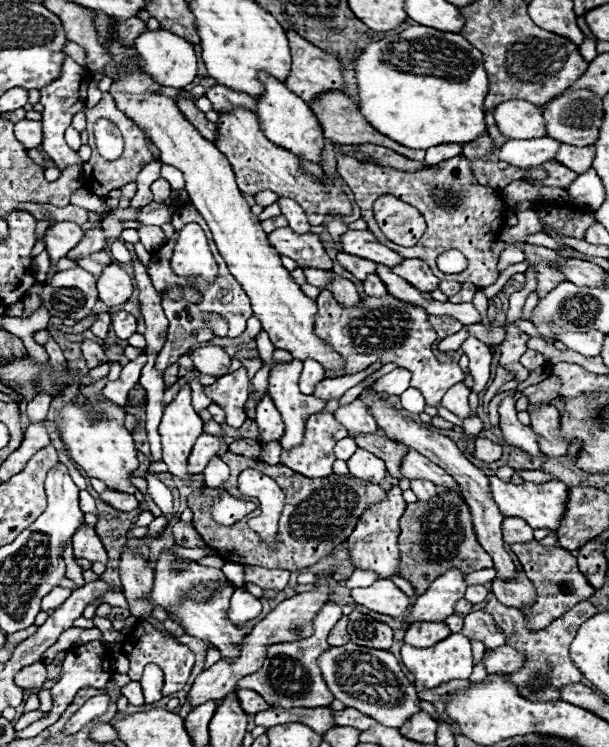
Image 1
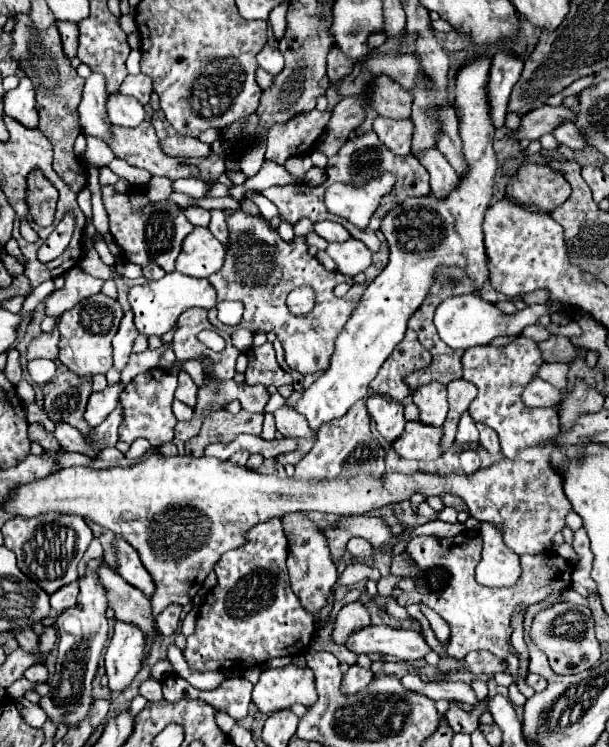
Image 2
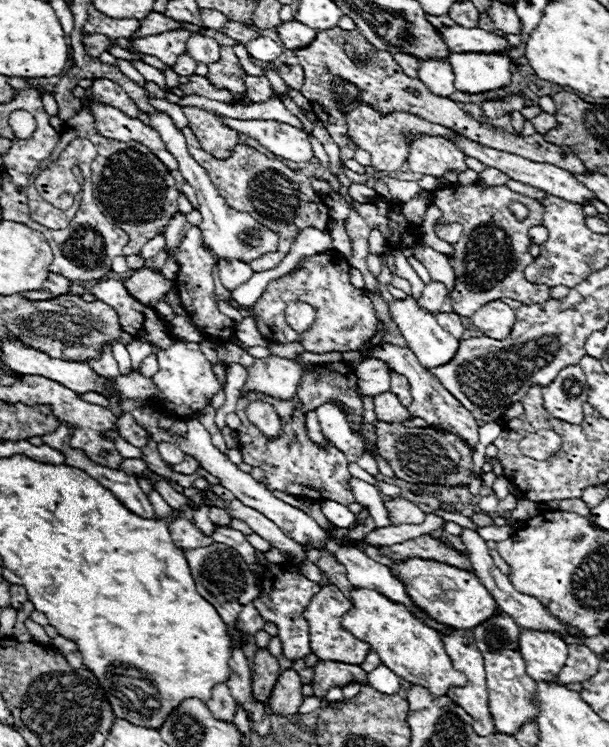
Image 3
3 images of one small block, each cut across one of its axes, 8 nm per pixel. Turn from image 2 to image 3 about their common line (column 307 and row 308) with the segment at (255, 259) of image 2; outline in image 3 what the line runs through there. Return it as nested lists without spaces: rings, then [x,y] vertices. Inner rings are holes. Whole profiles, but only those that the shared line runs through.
[[[336,250],[306,256],[298,262],[298,268],[294,272],[272,280],[262,292],[262,296],[258,298],[258,302],[246,310],[252,314],[260,334],[268,342],[290,344],[302,340],[304,348],[316,354],[362,350],[362,346],[376,334],[378,320],[376,320],[372,300],[364,294],[364,290],[358,290],[350,284],[348,272],[350,266],[346,258],[340,256],[340,252]],[[296,300],[308,302],[316,310],[316,320],[312,328],[308,328],[304,334],[296,334],[284,320],[284,308],[288,306],[288,302],[296,302]]]

